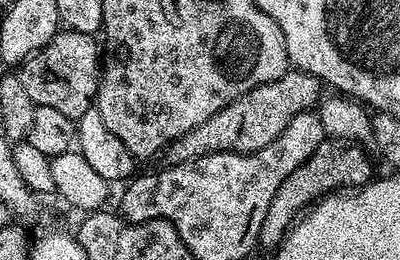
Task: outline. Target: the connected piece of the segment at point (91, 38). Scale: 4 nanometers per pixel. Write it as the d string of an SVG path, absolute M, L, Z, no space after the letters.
M63 28L44 48L17 66L20 83L24 83L34 106L53 107L60 115L81 122L81 117L96 105L100 76L98 49L100 53L100 41L95 34Z

